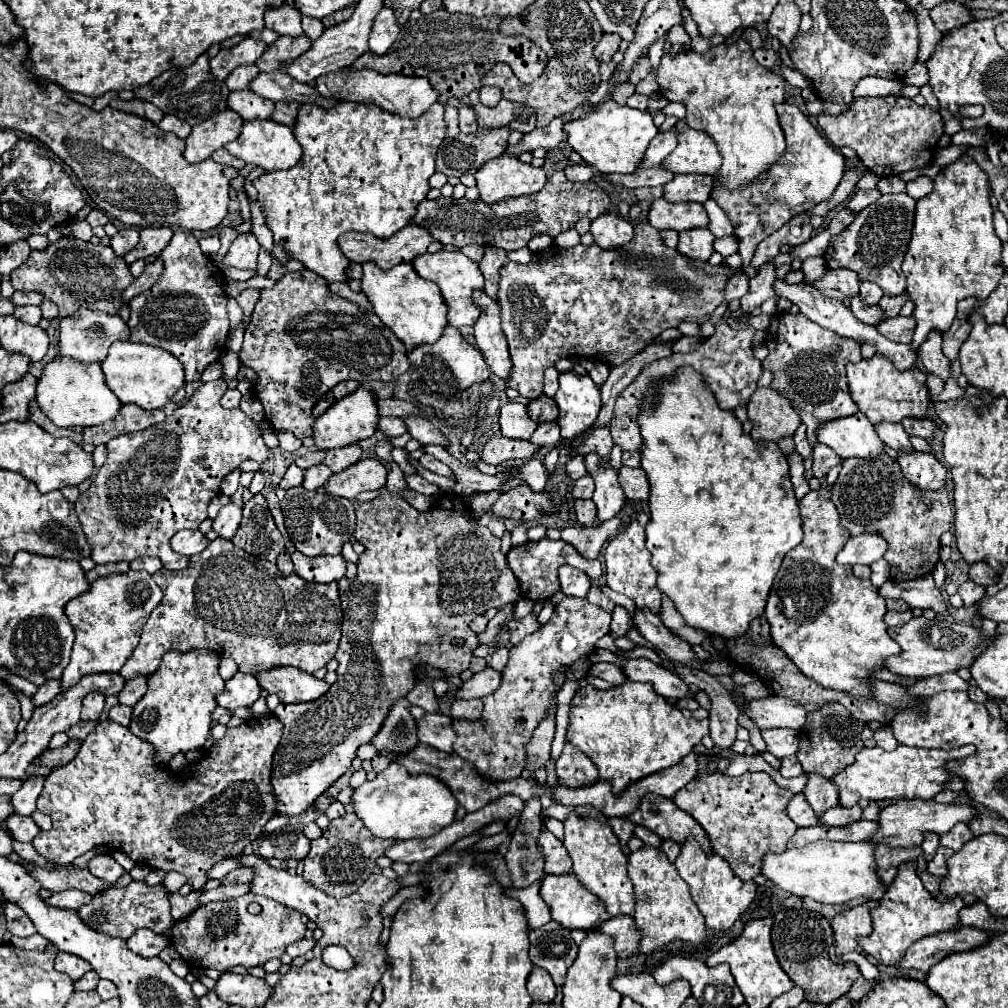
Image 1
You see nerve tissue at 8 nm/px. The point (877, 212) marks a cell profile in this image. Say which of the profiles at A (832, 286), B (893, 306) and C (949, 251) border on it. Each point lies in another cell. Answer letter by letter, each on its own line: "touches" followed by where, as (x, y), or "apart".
A: touches (849, 269)
B: touches (894, 294)
C: touches (907, 247)

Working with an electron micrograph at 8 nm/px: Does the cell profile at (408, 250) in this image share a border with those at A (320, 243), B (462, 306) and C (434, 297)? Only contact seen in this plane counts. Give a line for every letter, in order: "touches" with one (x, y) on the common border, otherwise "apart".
A: touches (363, 232)
B: touches (417, 255)
C: touches (383, 268)

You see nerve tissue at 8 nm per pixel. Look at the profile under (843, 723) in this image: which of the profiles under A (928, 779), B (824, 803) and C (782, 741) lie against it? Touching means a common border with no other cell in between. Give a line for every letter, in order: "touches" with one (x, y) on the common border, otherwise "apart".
A: touches (846, 766)
B: touches (818, 774)
C: touches (798, 742)

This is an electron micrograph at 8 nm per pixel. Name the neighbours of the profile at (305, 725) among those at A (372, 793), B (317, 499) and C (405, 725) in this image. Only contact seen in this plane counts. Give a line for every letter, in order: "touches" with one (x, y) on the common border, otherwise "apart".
A: apart
B: touches (355, 517)
C: touches (386, 716)

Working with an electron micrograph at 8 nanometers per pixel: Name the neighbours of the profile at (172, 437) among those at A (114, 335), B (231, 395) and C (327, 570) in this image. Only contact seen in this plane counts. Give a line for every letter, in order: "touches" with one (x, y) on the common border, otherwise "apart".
A: apart
B: touches (222, 405)
C: apart

